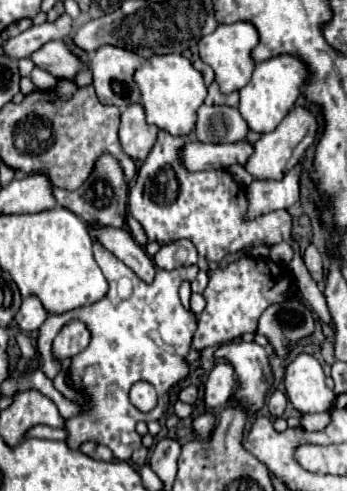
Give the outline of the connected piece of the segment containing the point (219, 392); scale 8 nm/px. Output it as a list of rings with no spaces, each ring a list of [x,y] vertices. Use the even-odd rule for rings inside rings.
[[[218,363],[206,379],[206,389],[204,389],[206,407],[208,409],[224,407],[234,391],[234,385],[236,385],[234,369],[228,363]]]

